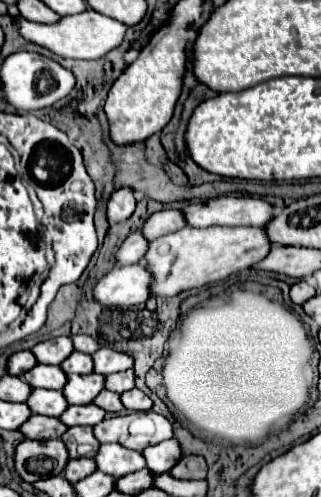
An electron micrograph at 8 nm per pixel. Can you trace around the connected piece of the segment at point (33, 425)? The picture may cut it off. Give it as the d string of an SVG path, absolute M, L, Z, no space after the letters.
M31 415L19 429L27 439L55 439L61 437L67 427L55 417L45 415Z

